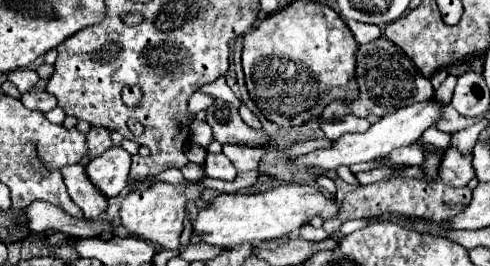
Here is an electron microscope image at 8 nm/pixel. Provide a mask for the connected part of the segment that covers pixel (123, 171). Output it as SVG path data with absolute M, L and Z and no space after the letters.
M112 146L102 156L96 156L88 166L88 178L100 188L108 198L118 196L128 186L132 154L128 154L120 146Z

